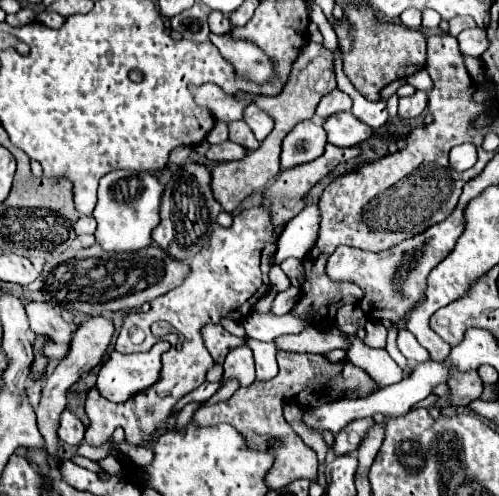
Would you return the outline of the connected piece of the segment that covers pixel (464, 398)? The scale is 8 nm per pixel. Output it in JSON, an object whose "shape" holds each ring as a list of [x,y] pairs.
{"shape":[[[477,372],[453,374],[447,384],[451,388],[451,404],[459,404],[459,406],[467,406],[469,400],[479,398],[483,390],[483,382],[479,380]]]}

